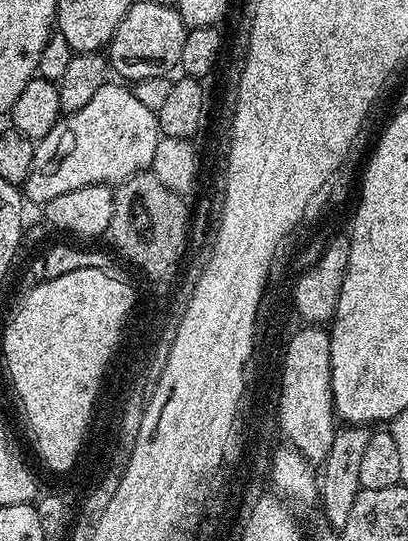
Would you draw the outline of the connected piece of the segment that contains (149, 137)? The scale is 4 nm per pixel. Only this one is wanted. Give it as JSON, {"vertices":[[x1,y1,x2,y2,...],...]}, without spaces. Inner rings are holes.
{"vertices":[[110,81,83,105,83,109,66,114,58,119,57,124,47,133,47,137,36,140,31,161,31,173,25,178,23,195,38,205,44,205,63,193,71,193,71,189,86,187,92,183,108,183,120,185,133,175,144,172,155,157,155,149,159,132,157,129,157,113,147,109,135,93,120,82]]}

